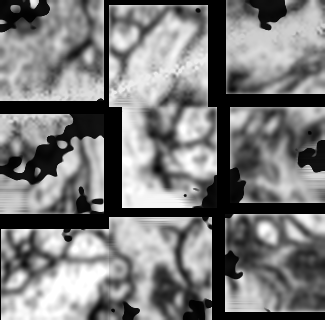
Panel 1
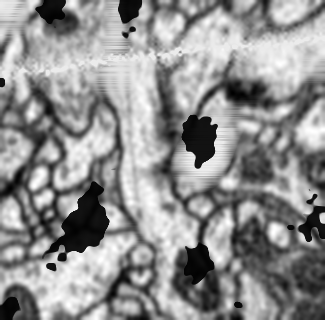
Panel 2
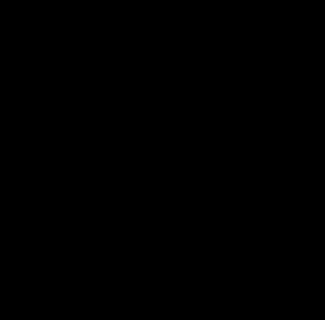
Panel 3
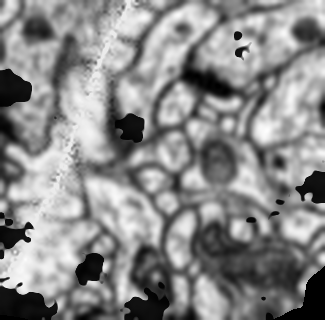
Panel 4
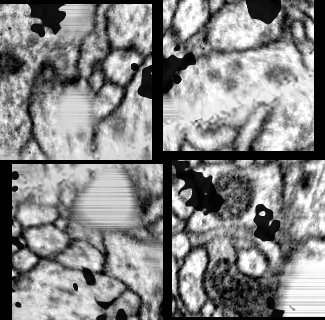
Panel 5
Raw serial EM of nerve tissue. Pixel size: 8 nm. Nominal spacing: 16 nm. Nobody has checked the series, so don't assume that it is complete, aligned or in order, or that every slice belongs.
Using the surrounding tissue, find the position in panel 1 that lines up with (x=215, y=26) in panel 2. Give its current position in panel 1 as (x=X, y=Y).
(x=165, y=32)

